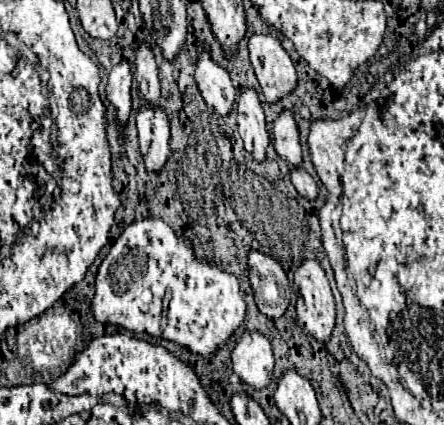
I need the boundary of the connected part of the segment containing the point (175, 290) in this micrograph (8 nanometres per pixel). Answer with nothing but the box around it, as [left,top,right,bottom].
[92,218,246,358]

